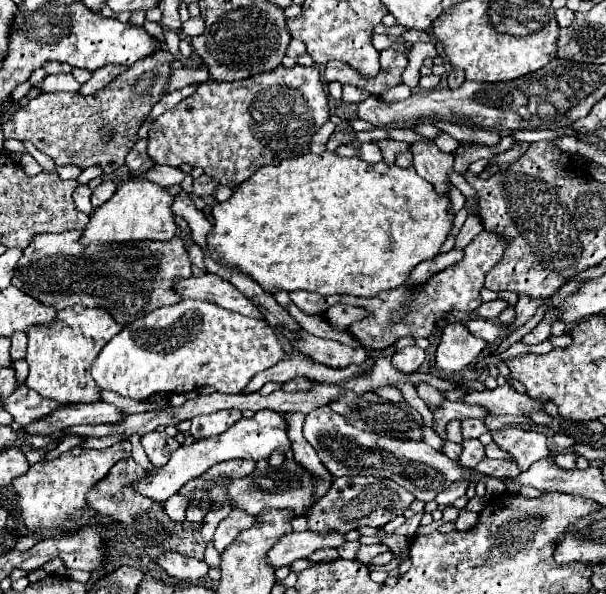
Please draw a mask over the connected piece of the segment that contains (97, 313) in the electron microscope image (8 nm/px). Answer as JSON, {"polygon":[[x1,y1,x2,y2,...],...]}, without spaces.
{"polygon":[[67,307,57,311,57,319,49,325,29,327,27,363,29,377,25,385,37,391,41,397,51,397,61,405,67,403,93,403,99,401,97,383,91,377,91,363,123,327,101,307]]}

